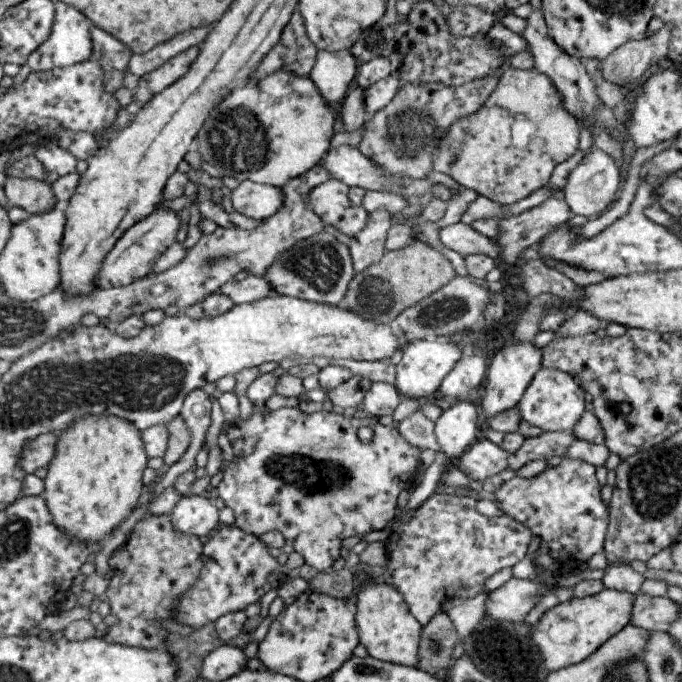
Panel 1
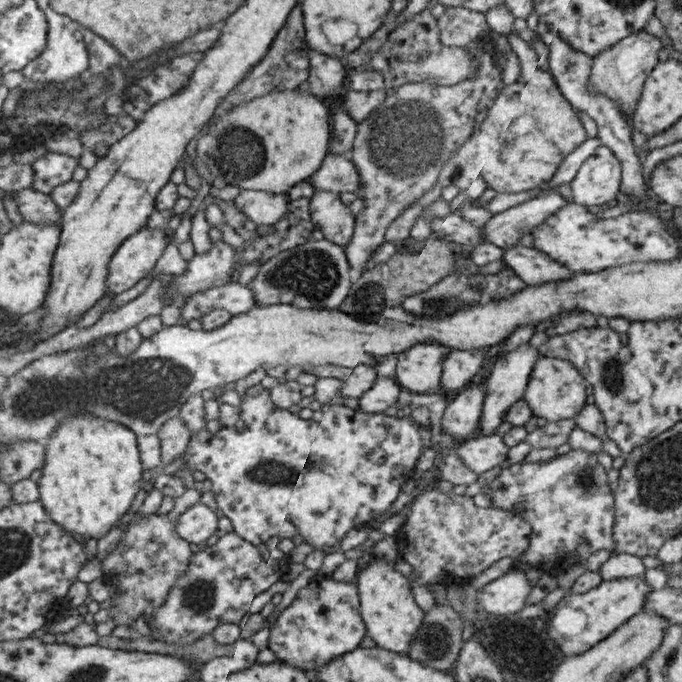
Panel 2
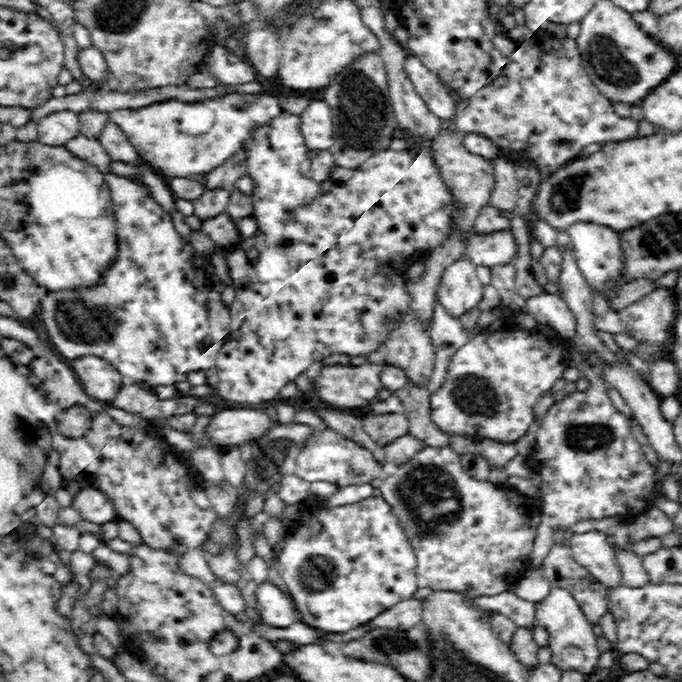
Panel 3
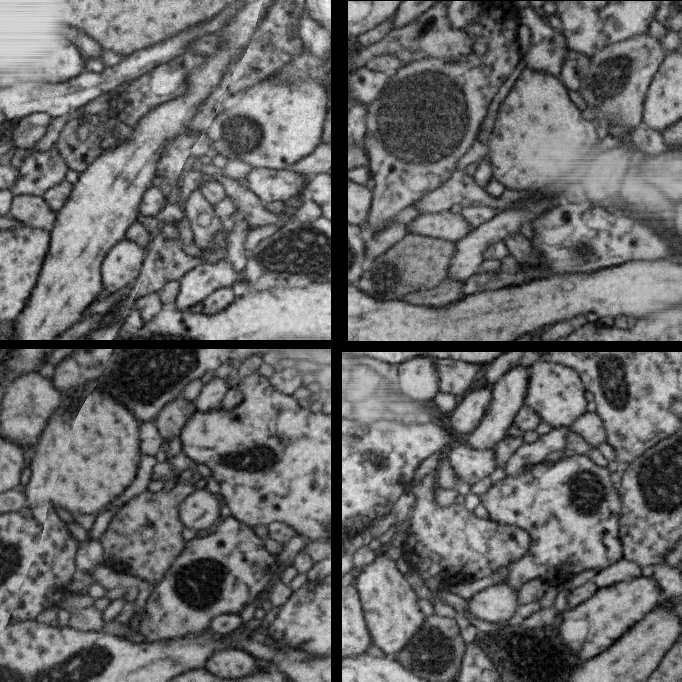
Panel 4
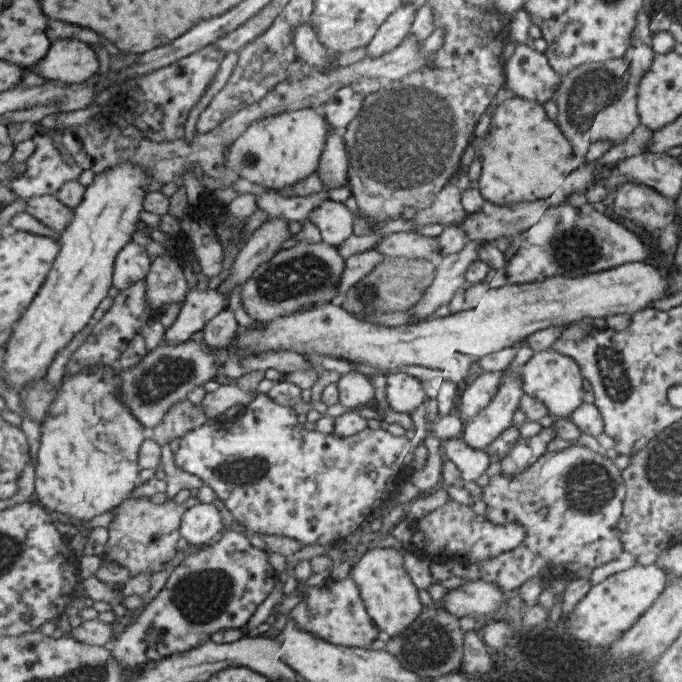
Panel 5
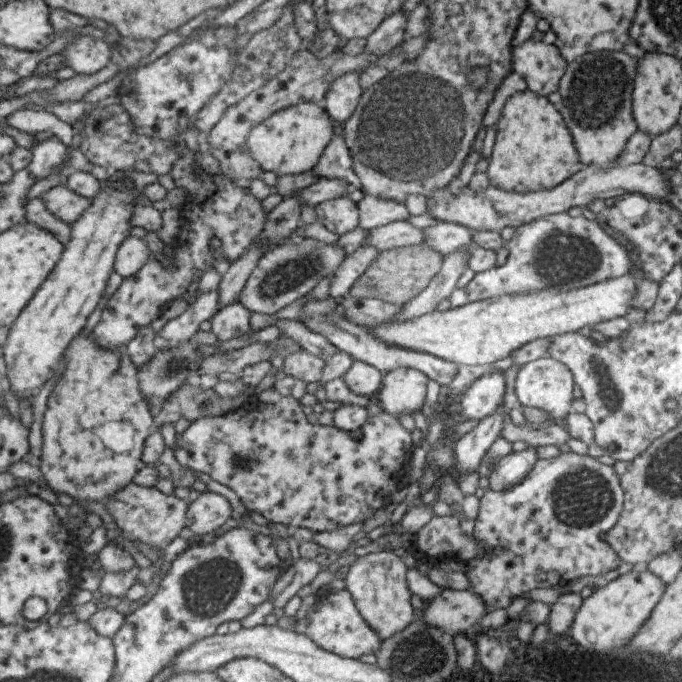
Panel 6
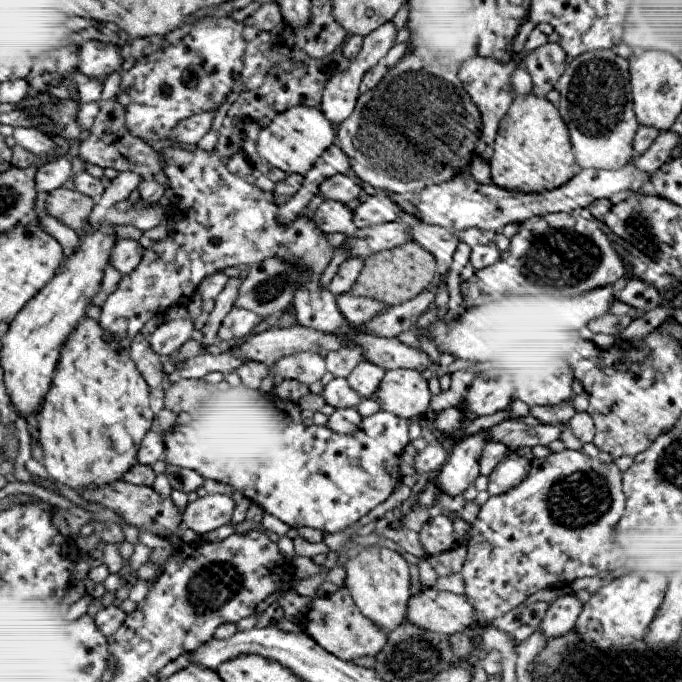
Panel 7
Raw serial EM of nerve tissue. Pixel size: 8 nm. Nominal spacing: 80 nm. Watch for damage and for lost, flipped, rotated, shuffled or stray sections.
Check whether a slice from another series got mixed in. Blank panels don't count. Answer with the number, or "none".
3

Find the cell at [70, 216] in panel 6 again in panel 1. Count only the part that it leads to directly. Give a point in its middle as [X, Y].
[36, 197]

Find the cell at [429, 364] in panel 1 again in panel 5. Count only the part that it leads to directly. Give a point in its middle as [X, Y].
[404, 395]

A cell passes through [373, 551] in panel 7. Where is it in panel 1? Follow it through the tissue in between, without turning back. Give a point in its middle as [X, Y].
[385, 627]

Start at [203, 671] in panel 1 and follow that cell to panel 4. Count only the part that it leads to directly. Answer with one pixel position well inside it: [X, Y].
[231, 664]

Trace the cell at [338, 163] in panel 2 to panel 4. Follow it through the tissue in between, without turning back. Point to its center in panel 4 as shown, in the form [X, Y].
[324, 157]

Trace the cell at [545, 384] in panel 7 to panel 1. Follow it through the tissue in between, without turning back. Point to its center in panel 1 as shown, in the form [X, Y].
[553, 401]

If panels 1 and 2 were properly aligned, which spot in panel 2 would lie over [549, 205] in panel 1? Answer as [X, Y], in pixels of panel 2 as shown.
[553, 196]

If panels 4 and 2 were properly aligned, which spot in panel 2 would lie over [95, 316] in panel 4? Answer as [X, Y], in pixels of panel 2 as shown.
[106, 315]

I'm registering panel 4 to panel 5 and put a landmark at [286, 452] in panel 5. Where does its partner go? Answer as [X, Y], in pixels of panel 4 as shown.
[287, 438]

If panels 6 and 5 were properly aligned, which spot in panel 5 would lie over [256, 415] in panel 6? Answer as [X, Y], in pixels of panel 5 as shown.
[250, 425]

